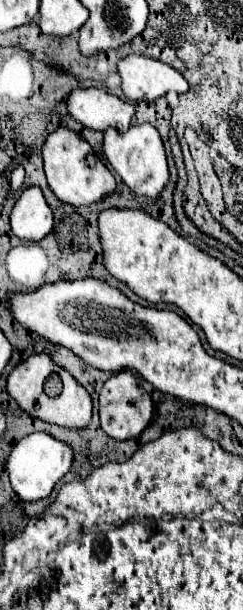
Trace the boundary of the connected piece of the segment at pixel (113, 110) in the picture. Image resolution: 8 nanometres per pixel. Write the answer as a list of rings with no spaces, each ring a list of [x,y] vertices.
[[[76,88],[66,100],[68,112],[82,122],[86,128],[104,130],[116,126],[116,130],[126,130],[132,124],[134,106],[102,88]]]

